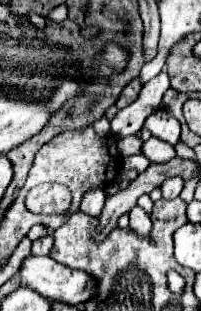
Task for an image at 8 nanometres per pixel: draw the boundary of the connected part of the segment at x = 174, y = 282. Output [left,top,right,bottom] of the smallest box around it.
[167,270,185,295]

